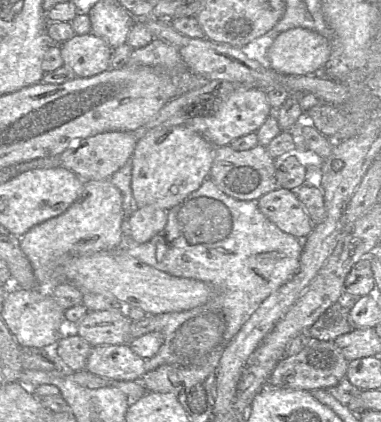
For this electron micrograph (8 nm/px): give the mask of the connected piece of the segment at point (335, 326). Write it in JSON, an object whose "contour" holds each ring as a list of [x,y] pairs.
{"contour":[[[343,295],[342,299],[326,309],[315,323],[308,329],[312,339],[334,341],[340,335],[353,330],[349,318],[352,306],[361,298],[360,296]]]}

